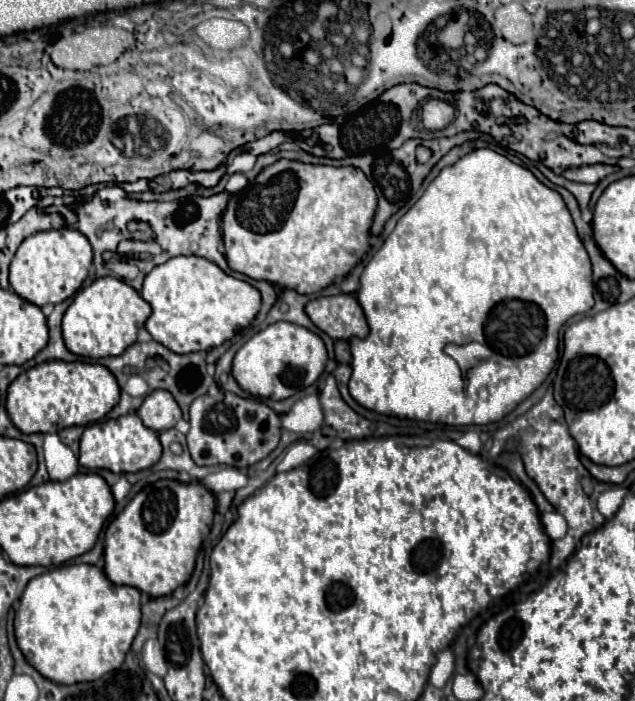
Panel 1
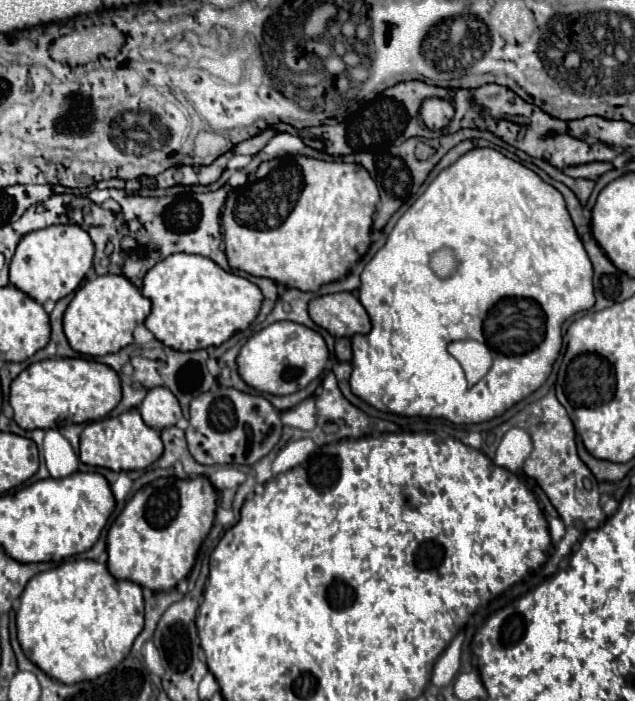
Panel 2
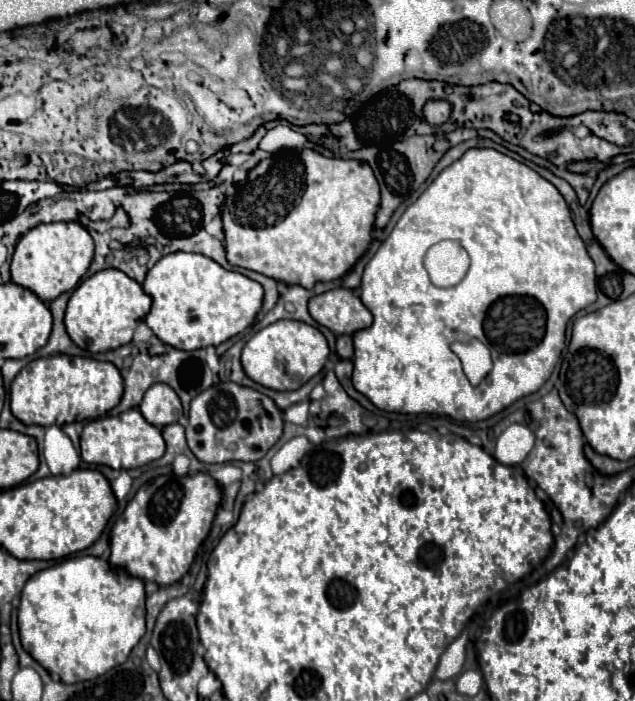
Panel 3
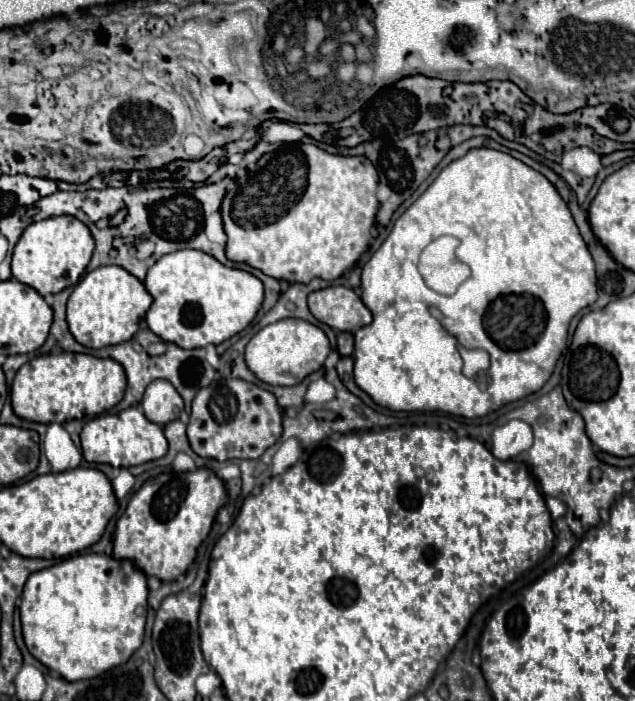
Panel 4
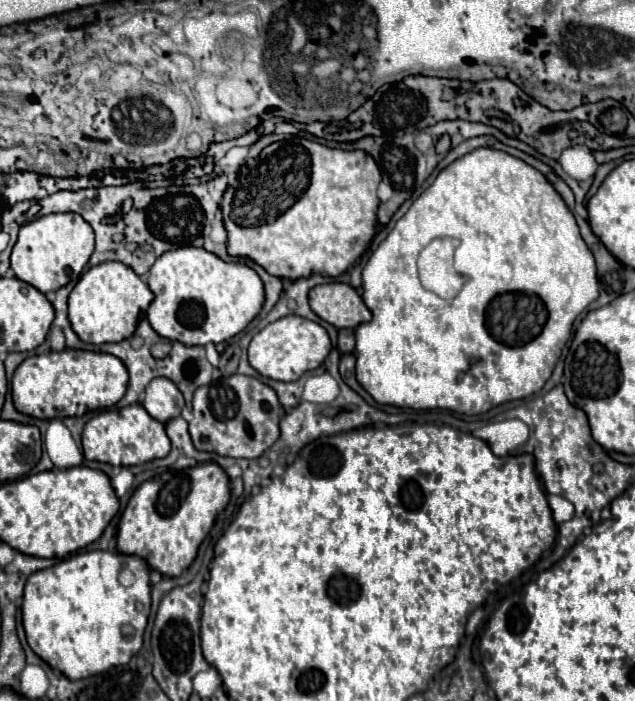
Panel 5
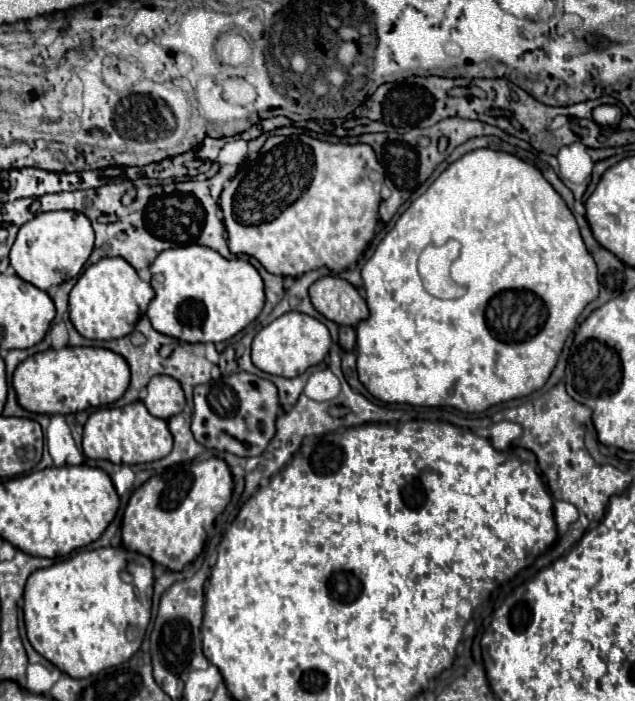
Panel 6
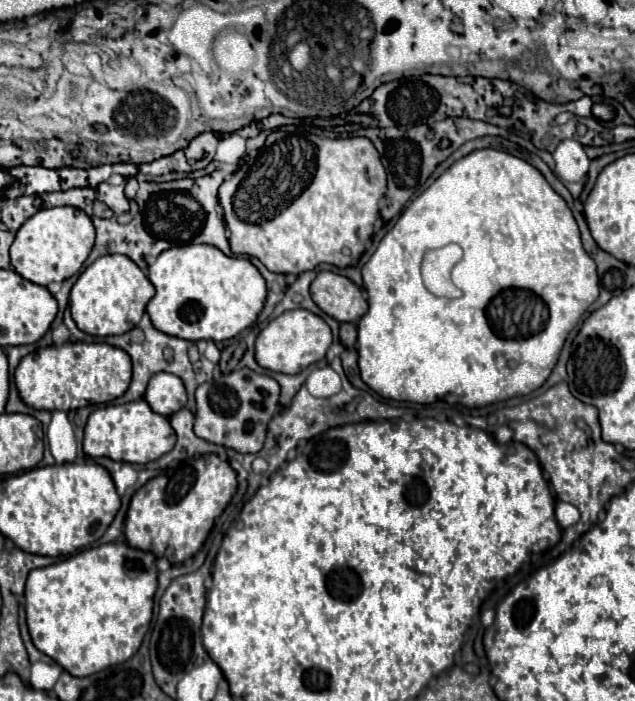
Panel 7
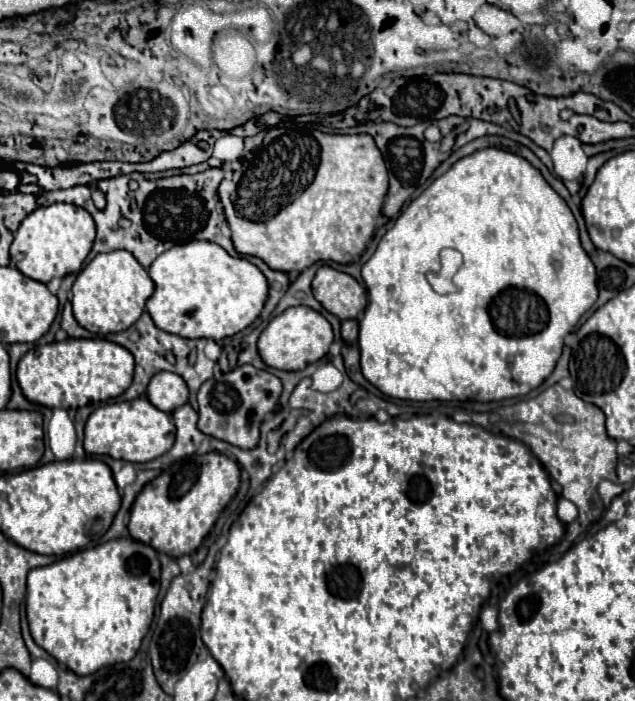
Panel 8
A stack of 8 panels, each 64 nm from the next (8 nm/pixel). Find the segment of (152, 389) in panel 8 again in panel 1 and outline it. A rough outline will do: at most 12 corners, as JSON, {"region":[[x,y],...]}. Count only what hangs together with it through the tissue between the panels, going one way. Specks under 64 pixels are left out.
{"region":[[154,390],[138,408],[146,428],[174,428],[182,412],[170,392]]}

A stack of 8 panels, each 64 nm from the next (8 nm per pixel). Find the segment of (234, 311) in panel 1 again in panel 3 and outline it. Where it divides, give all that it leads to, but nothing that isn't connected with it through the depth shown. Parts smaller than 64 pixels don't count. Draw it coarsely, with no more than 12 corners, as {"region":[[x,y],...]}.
{"region":[[202,254],[146,274],[148,328],[168,346],[218,346],[248,328],[262,286]]}

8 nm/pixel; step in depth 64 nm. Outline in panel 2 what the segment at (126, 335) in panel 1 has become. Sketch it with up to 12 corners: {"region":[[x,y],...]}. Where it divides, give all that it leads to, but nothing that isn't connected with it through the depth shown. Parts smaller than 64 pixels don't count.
{"region":[[120,274],[86,280],[64,312],[72,350],[116,354],[150,300]]}

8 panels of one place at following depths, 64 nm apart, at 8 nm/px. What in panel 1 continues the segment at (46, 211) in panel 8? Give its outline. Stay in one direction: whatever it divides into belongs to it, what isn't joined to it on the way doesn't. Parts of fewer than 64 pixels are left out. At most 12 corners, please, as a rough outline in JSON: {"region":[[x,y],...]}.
{"region":[[72,228],[28,236],[10,288],[34,306],[74,296],[92,266]]}

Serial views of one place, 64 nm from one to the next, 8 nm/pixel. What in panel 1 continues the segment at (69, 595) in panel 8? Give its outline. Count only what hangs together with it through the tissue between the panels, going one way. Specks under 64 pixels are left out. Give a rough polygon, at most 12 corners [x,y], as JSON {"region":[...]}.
{"region":[[88,564],[28,582],[26,662],[56,684],[120,668],[140,592]]}

